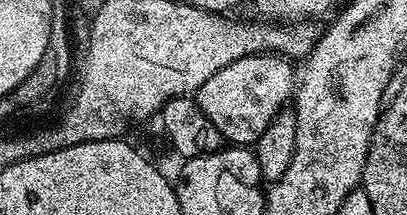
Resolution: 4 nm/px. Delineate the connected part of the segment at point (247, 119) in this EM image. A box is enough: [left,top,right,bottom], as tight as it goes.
[193,53,297,145]

